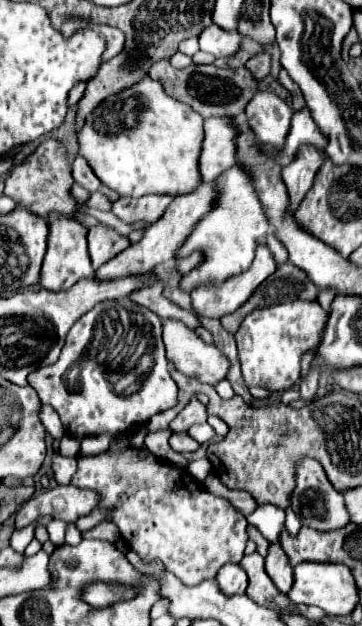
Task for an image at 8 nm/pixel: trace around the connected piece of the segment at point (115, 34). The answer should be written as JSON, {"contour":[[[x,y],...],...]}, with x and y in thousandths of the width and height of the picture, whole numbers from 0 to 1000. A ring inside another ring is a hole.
{"contour":[[[268,42],[268,48],[290,58],[290,83],[285,83],[285,99],[312,93],[318,86],[329,86],[329,80],[340,77],[340,51],[329,45],[307,45],[307,42]]]}

